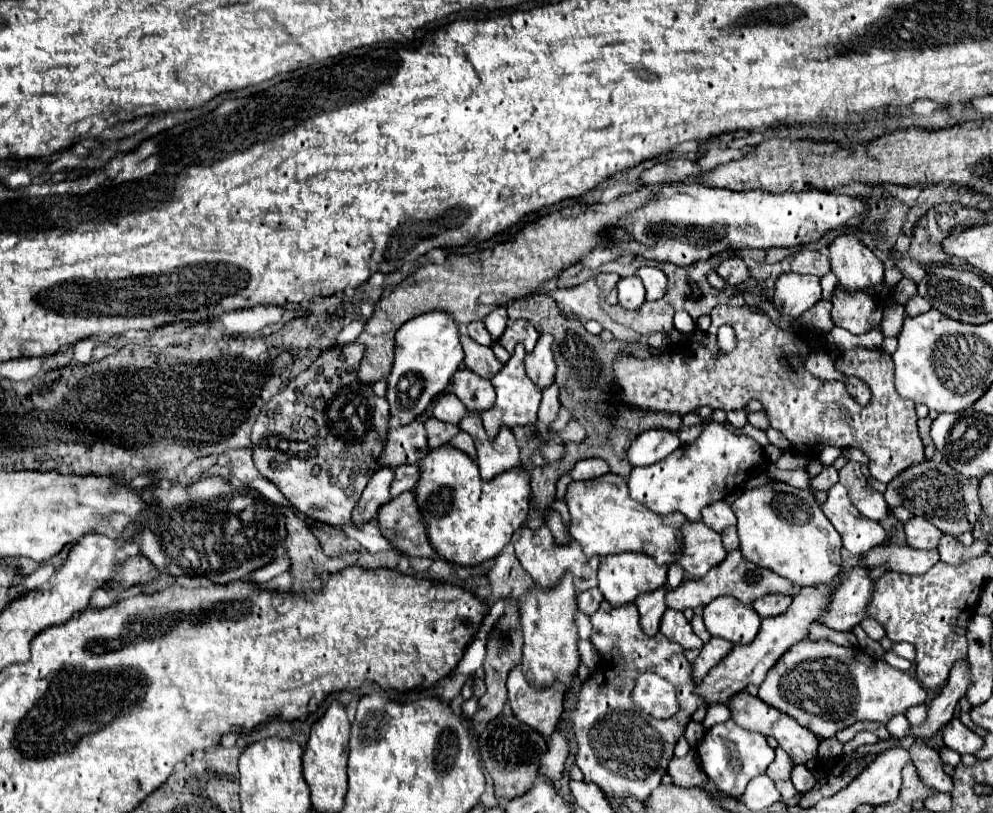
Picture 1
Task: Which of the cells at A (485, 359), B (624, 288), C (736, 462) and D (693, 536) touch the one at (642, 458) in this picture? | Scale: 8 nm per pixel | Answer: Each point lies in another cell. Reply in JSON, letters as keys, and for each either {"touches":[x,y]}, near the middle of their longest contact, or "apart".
{"A":"apart","B":"apart","C":{"touches":[660,460]},"D":"apart"}

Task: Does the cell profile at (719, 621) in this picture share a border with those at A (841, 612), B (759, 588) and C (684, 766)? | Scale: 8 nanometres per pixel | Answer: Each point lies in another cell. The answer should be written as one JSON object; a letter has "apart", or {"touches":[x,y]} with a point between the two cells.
{"A":"apart","B":{"touches":[729,596]},"C":"apart"}

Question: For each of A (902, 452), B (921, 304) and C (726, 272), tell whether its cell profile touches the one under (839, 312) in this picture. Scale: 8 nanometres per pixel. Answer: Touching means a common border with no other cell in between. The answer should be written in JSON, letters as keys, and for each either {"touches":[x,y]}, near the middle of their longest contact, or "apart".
{"A":{"touches":[830,313]},"B":"apart","C":"apart"}

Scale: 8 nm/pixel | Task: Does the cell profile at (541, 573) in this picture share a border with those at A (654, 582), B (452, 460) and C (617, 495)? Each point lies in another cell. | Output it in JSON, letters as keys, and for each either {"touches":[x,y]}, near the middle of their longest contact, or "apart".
{"A":{"touches":[597,571]},"B":{"touches":[513,537]},"C":{"touches":[582,548]}}

